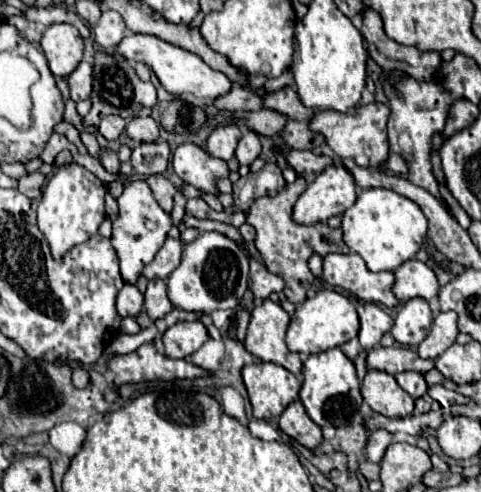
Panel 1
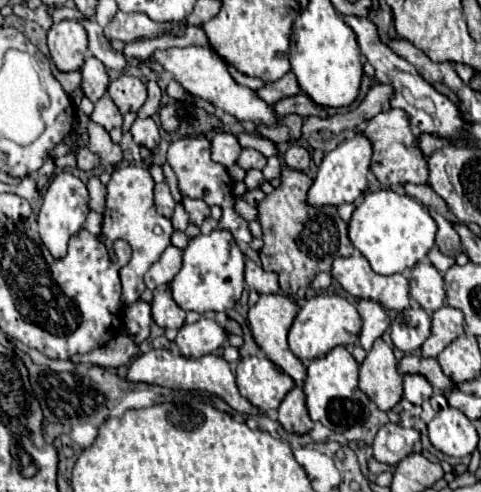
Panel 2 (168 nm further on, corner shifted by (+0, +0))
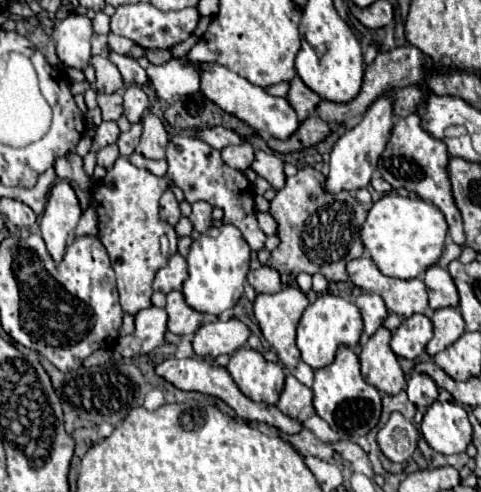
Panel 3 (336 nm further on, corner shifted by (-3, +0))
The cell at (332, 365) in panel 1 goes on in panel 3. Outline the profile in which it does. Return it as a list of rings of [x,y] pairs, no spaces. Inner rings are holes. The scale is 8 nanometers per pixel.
[[[339,346],[335,360],[315,370],[315,382],[313,382],[313,406],[315,412],[339,434],[355,438],[365,436],[369,430],[373,430],[381,416],[381,394],[369,386],[361,372],[359,372],[359,358],[355,352],[347,346]]]

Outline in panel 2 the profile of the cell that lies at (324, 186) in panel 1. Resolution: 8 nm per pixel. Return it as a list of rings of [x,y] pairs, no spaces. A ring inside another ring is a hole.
[[[356,134],[354,138],[344,140],[342,144],[338,144],[332,152],[328,152],[318,168],[316,180],[308,192],[308,204],[312,206],[340,206],[344,202],[354,202],[356,198],[360,198],[366,190],[366,174],[370,168],[370,158],[372,158],[372,142],[362,136]]]

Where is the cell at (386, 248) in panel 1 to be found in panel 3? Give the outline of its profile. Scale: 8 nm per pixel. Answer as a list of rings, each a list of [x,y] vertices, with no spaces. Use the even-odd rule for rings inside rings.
[[[399,194],[381,196],[361,226],[361,240],[371,260],[377,264],[379,272],[391,278],[411,280],[421,276],[429,266],[433,266],[445,246],[447,222],[443,214],[429,202],[421,198],[407,198]]]

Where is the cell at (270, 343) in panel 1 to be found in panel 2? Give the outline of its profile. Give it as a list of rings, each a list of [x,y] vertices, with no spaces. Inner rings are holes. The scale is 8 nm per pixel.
[[[262,294],[260,300],[248,310],[248,322],[250,322],[250,330],[254,334],[256,344],[266,352],[266,356],[280,370],[284,370],[288,376],[292,376],[298,386],[302,386],[302,382],[304,382],[302,362],[290,352],[288,340],[286,340],[288,338],[288,330],[290,330],[290,326],[294,322],[296,314],[298,314],[298,304],[290,296],[286,296],[286,294]]]

